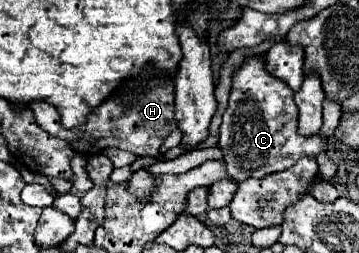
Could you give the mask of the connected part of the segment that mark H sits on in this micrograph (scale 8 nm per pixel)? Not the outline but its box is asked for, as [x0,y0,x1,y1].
[29,66,177,156]

